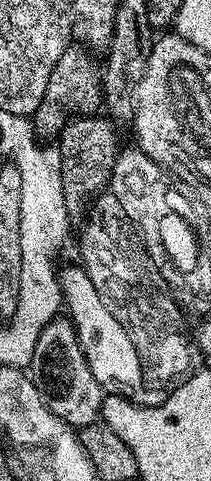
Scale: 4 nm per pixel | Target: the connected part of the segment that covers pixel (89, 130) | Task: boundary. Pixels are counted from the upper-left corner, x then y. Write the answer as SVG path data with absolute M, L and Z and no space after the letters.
M92 113L68 119L63 132L57 136L57 146L61 157L61 189L65 193L68 216L75 217L81 213L83 215L88 210L89 204L108 190L111 170L121 150L119 135L115 130L117 130L116 124L110 118L99 113Z

